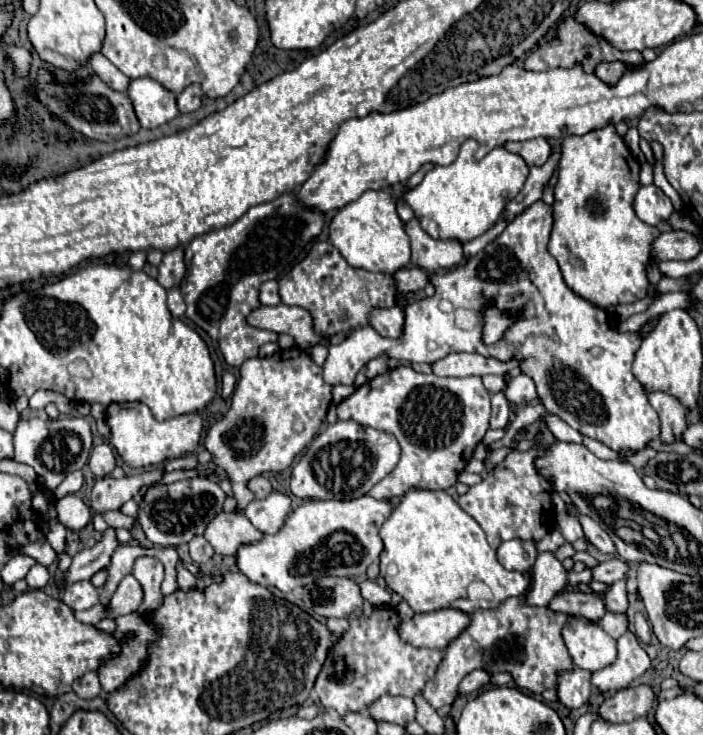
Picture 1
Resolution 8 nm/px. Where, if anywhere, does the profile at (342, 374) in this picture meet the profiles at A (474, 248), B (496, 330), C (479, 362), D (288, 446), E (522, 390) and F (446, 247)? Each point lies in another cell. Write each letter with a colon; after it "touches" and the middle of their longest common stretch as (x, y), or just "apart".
A: touches (487, 243)
B: touches (484, 324)
C: touches (477, 354)
D: touches (325, 379)
E: touches (533, 382)
F: touches (456, 266)

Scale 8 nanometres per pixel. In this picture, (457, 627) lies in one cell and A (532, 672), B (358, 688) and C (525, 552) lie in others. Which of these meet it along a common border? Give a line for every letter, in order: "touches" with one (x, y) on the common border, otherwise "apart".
A: touches (460, 634)
B: touches (415, 645)
C: apart

